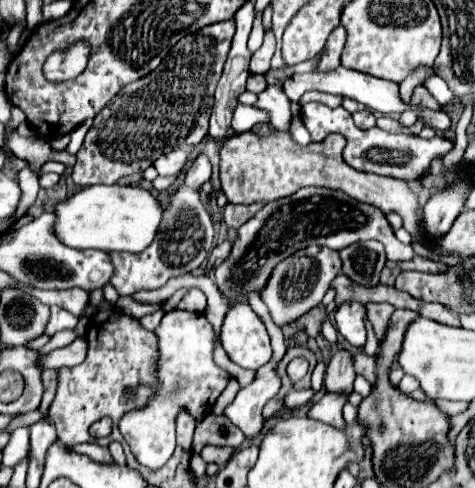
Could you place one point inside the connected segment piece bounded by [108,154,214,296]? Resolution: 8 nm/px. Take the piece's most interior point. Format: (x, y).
(184, 239)

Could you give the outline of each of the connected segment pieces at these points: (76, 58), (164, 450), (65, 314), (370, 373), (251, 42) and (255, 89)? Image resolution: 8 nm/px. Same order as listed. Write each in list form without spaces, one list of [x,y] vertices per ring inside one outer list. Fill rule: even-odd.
[[[84,40],[70,44],[64,50],[56,50],[43,65],[43,74],[52,82],[66,82],[80,76],[88,64],[90,46]]]
[[[172,310],[166,312],[158,328],[158,360],[156,360],[156,380],[160,382],[158,390],[152,394],[150,402],[144,408],[136,408],[124,414],[118,422],[118,430],[128,442],[134,458],[150,468],[162,468],[174,452],[174,434],[176,418],[184,410],[196,420],[202,420],[212,412],[216,398],[226,388],[228,374],[212,360],[214,332],[204,314]]]
[[[52,306],[52,316],[50,316],[50,322],[46,326],[46,334],[56,334],[60,330],[74,328],[76,324],[78,324],[78,318],[74,314],[70,314],[68,310],[64,310],[60,306]]]
[[[354,352],[354,370],[356,374],[362,374],[366,380],[376,382],[376,372],[374,372],[374,358],[364,354],[364,352]]]
[[[258,12],[258,16],[254,18],[252,30],[248,39],[248,49],[251,53],[255,52],[264,39],[264,28],[262,28],[262,12]]]
[[[250,74],[246,82],[246,90],[256,95],[260,94],[267,88],[267,83],[264,75]]]

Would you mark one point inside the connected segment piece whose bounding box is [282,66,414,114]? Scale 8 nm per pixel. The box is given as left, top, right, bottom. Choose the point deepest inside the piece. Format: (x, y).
(381, 96)

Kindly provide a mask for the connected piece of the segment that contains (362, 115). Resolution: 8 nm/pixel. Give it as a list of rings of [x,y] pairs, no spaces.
[[[362,110],[354,113],[353,119],[356,126],[363,130],[376,126],[376,116],[370,110]]]

